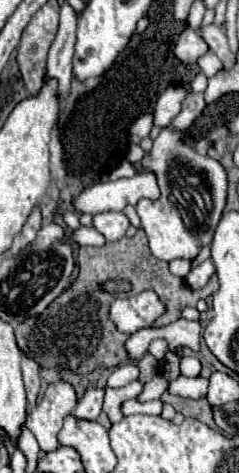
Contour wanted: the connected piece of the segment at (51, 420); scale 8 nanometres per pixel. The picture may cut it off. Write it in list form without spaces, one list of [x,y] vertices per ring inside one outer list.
[[[55,382],[49,384],[45,390],[45,396],[39,406],[35,406],[25,426],[35,434],[39,448],[43,452],[57,450],[57,434],[63,426],[63,418],[77,406],[77,396],[71,384],[67,382]]]

